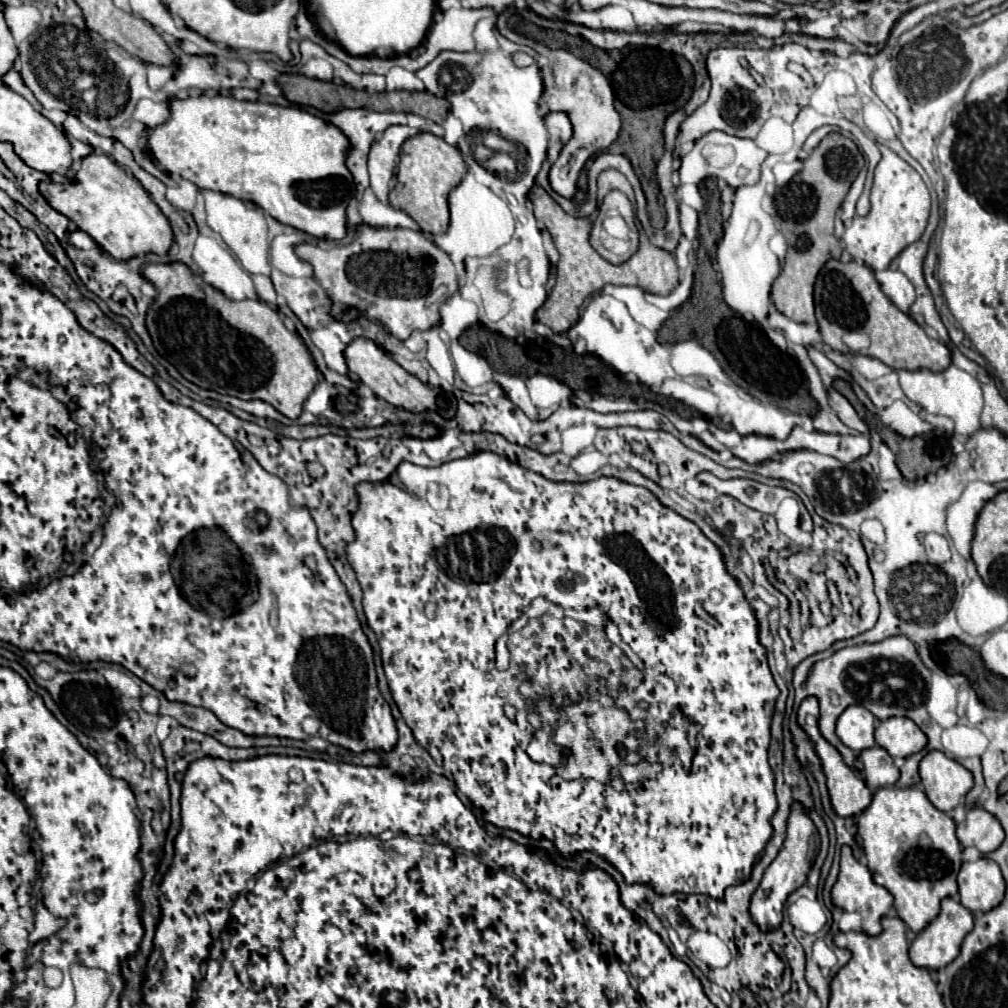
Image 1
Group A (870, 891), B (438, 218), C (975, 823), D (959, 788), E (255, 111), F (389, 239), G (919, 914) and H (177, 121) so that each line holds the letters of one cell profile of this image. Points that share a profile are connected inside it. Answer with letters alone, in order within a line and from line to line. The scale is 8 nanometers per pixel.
A
B
C
D
E H
F
G

